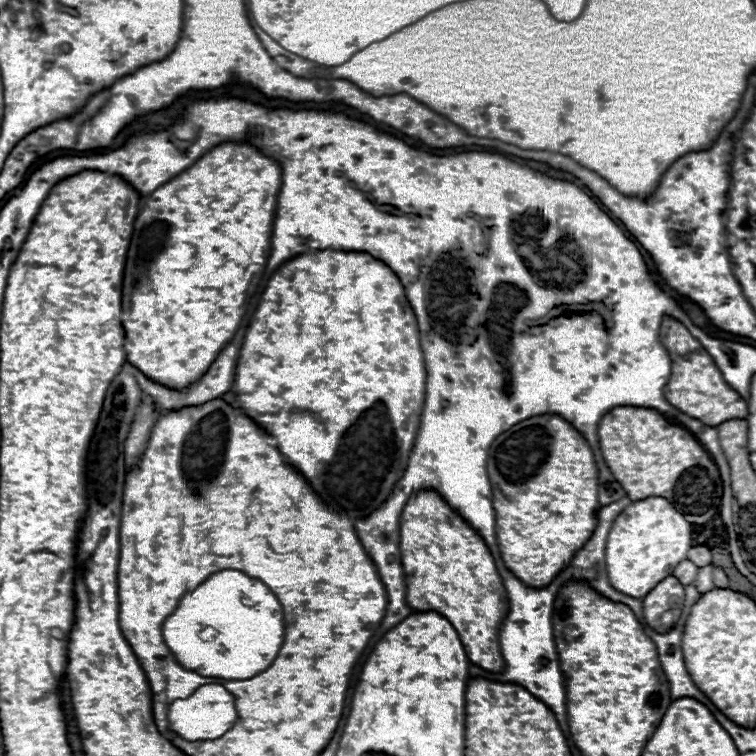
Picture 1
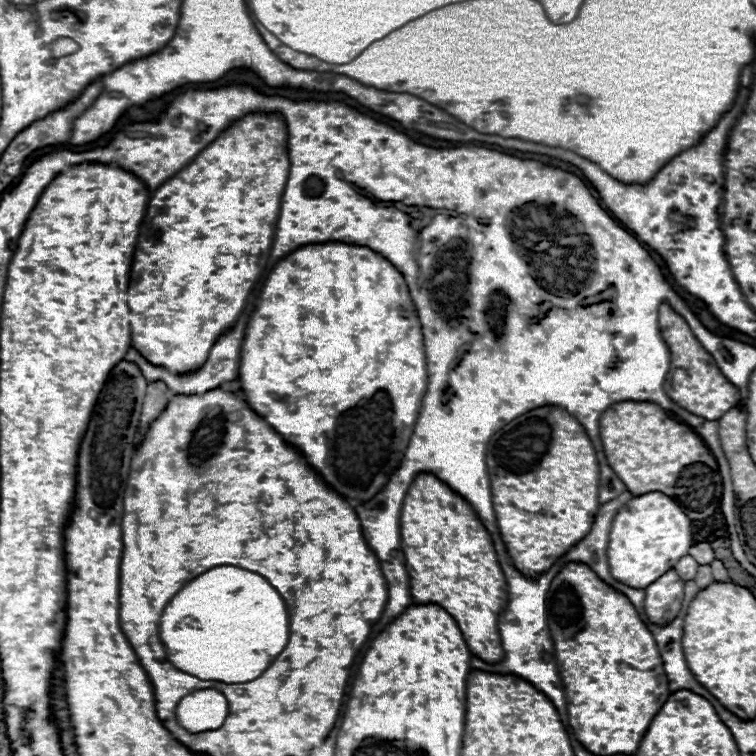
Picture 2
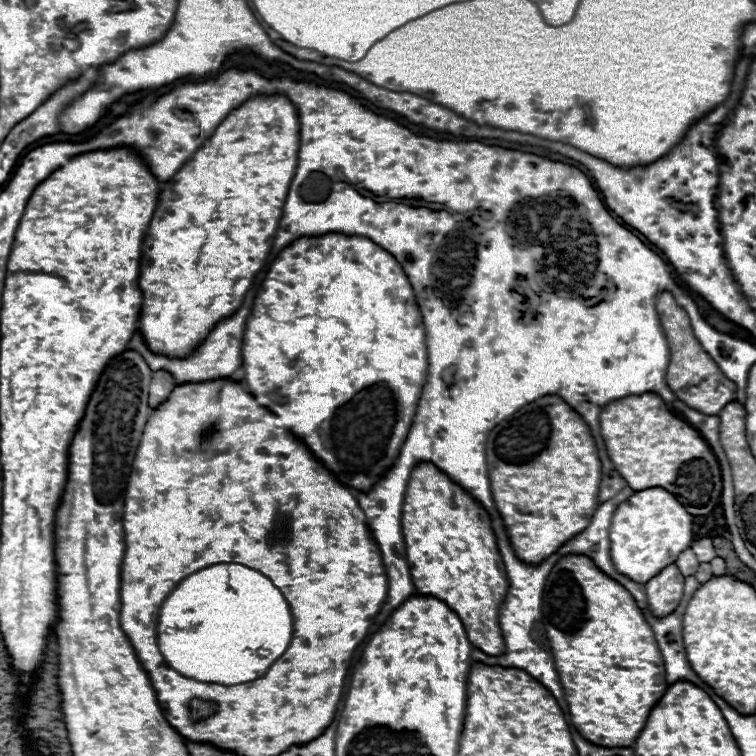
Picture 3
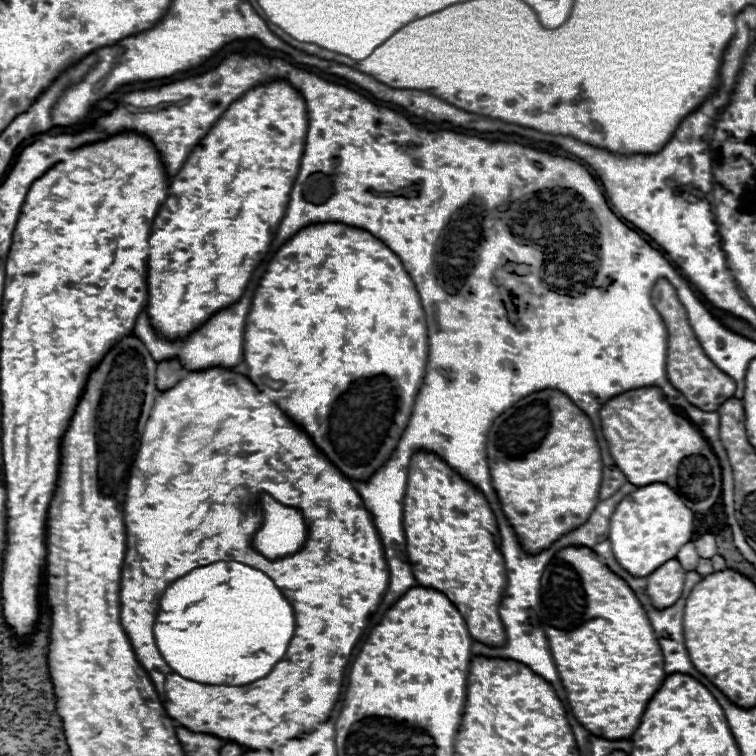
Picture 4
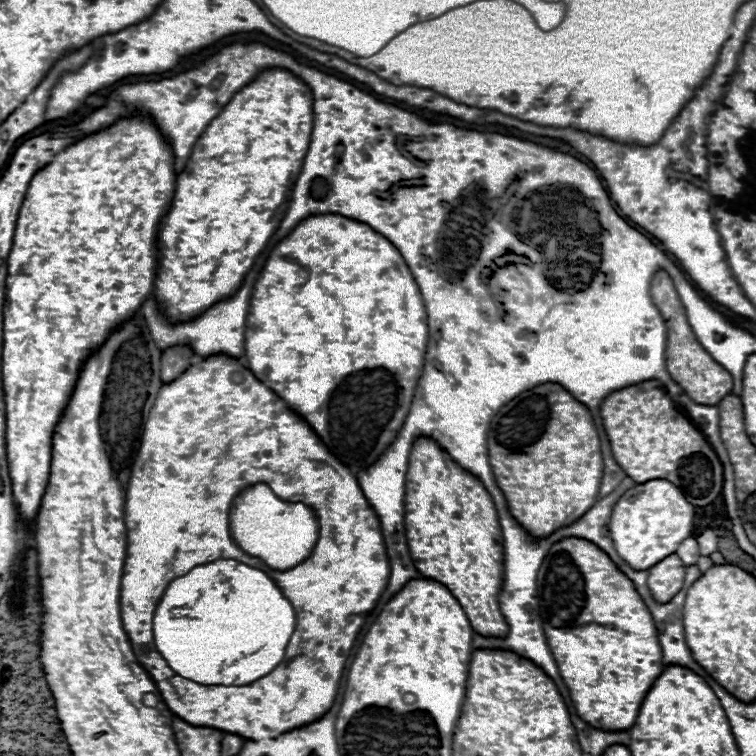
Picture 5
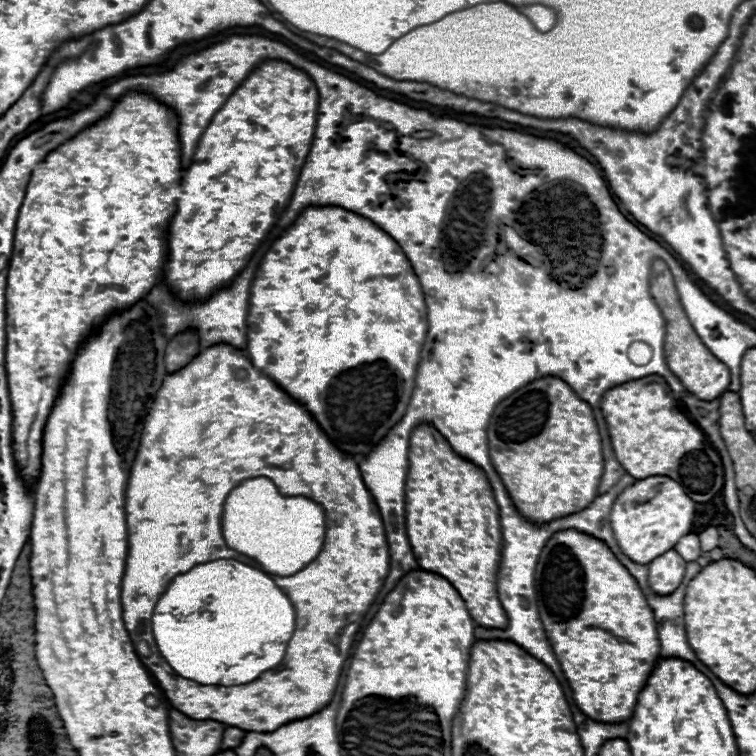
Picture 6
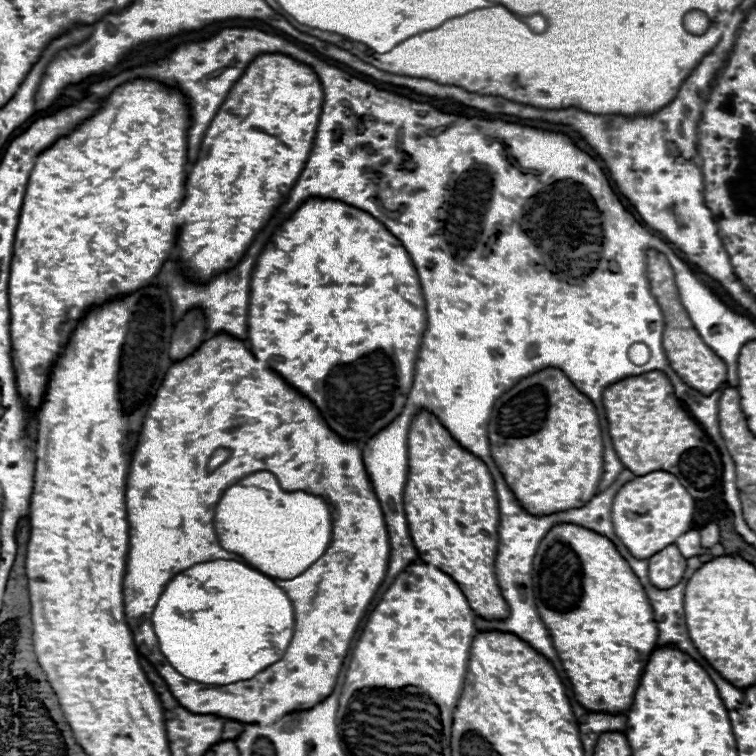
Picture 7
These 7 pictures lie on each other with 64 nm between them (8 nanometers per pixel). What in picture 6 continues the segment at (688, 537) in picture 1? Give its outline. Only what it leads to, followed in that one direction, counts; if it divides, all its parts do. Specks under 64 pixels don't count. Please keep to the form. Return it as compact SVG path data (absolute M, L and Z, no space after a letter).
M648 476L626 486L610 512L610 526L622 552L638 564L648 564L660 554L672 550L692 528L694 500L688 498L682 484L668 476Z

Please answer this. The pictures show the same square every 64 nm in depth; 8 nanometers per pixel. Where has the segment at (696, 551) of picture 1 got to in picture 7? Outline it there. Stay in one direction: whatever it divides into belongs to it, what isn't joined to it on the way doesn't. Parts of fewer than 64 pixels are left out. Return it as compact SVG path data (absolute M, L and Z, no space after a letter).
M714 522L706 524L706 526L700 530L700 538L702 538L702 546L704 546L704 548L712 548L712 546L718 542L718 538L720 538L720 528L718 528Z

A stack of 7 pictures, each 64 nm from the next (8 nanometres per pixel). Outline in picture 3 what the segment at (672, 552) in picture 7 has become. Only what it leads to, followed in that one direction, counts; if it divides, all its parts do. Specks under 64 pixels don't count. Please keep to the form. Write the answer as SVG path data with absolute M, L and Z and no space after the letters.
M668 564L660 576L654 576L646 584L648 606L656 616L670 614L680 602L680 570L676 564Z

